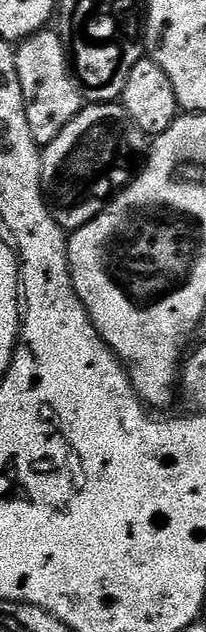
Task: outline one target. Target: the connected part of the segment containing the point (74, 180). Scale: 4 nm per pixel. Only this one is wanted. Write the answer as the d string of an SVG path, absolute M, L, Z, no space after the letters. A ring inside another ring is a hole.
M120 102L91 103L41 153L41 191L55 221L66 233L78 231L99 217L109 200L137 174L151 146Z

